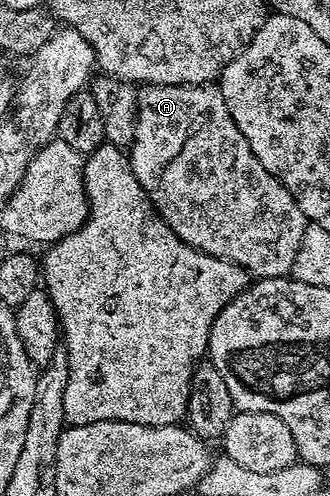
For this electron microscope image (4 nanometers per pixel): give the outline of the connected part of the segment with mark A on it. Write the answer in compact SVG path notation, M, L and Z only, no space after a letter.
M214 82L140 86L135 139L129 148L129 158L141 189L145 189L157 214L181 241L193 245L193 249L236 263L255 279L282 279L291 275L297 249L309 226L307 218L279 186L279 179L257 161Z

